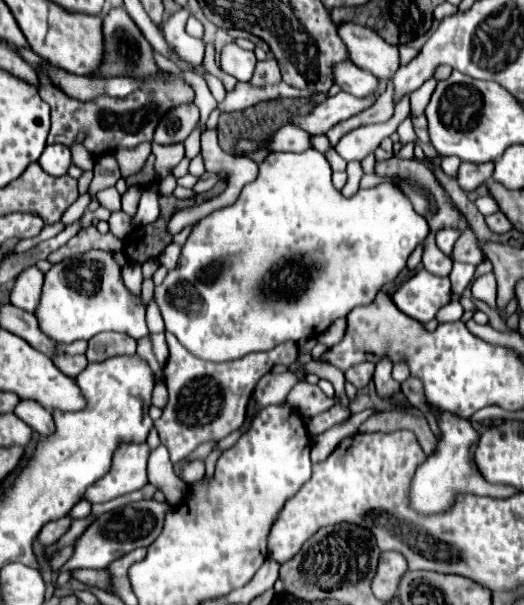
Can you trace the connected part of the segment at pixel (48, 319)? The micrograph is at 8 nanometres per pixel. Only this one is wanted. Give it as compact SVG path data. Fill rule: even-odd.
M92 249L64 259L46 273L40 305L36 309L40 329L58 343L92 339L102 331L120 331L134 339L148 335L146 307L140 295L132 295L122 281L120 265L112 251Z

